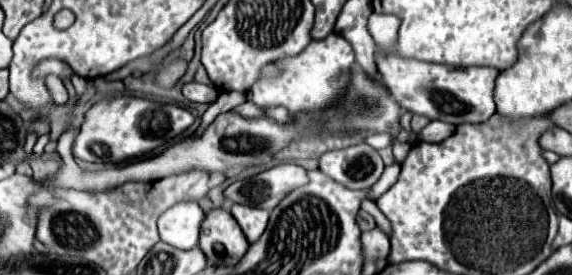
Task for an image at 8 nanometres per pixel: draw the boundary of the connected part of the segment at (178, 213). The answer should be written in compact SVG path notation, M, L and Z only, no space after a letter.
M181 201L159 217L161 241L177 249L193 249L199 245L199 229L205 219L197 201Z

